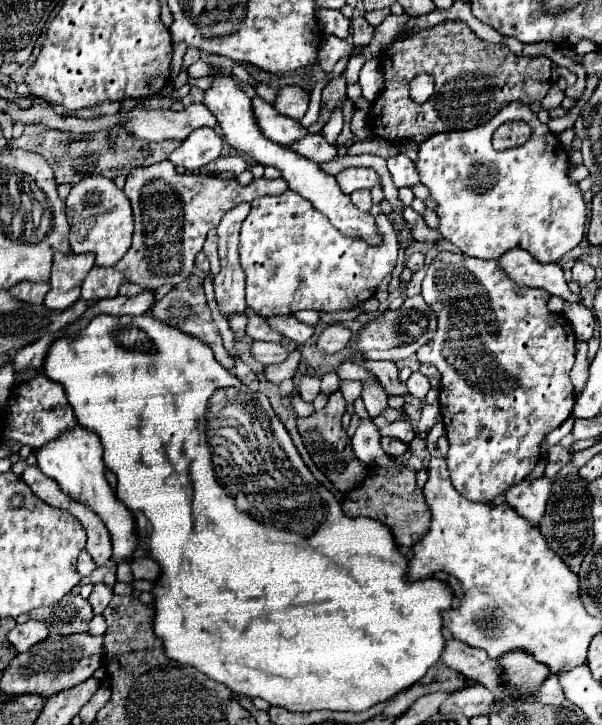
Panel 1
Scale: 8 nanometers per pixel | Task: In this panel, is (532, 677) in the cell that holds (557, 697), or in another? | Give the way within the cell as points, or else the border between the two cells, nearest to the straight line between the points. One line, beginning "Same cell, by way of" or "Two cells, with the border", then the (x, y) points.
Two cells, with the border (526, 699), (532, 697), (540, 688), (540, 685), (543, 685), (549, 676), (552, 676), (552, 673)

